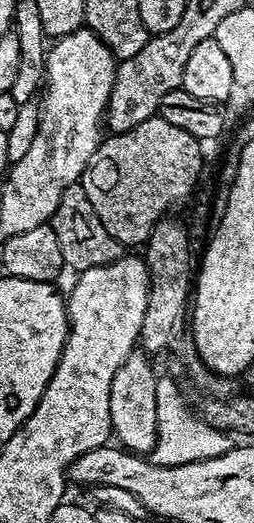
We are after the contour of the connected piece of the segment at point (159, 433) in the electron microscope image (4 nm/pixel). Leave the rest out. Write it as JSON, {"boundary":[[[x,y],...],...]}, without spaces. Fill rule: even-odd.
{"boundary":[[[160,378],[156,382],[156,446],[148,458],[160,466],[180,466],[188,462],[200,462],[216,458],[235,447],[235,439],[214,429],[201,420],[190,406],[185,404],[180,390],[170,378]]]}

